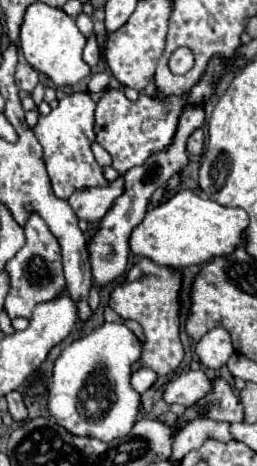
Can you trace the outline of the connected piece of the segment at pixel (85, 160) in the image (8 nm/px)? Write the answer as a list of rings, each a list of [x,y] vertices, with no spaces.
[[[69,94],[63,100],[59,100],[59,106],[53,108],[47,116],[39,116],[39,124],[33,128],[37,140],[43,146],[43,158],[53,184],[53,192],[59,198],[69,198],[75,190],[81,188],[109,184],[103,178],[103,170],[95,162],[95,156],[91,152],[91,144],[95,140],[93,112],[95,102],[89,98],[89,94]]]

